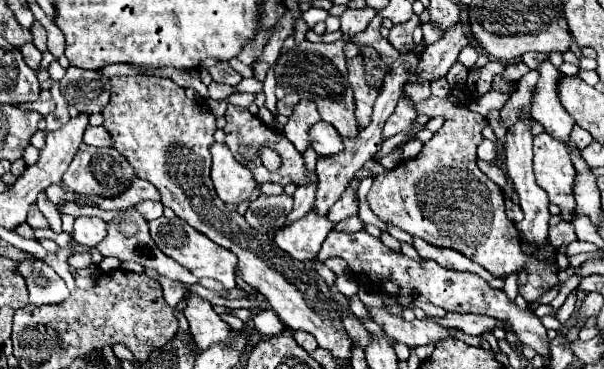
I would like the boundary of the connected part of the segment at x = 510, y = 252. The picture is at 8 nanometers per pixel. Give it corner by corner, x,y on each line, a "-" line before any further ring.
401,89
401,99
409,101
417,115
441,115
445,117
445,123
423,145
415,159
403,161
395,169
375,177
367,195
371,211
381,221
393,223
413,237
421,237
431,245
449,247
463,253
497,277
519,271
521,267
527,269
529,279
519,287
519,291
525,301
535,301
557,283
557,265
547,265
539,259
529,259
523,255
521,233
505,215
505,197
501,187
477,167
477,147
483,141
481,131
489,125
489,121
471,111
463,101
439,99
431,95
425,101
413,103
405,89

